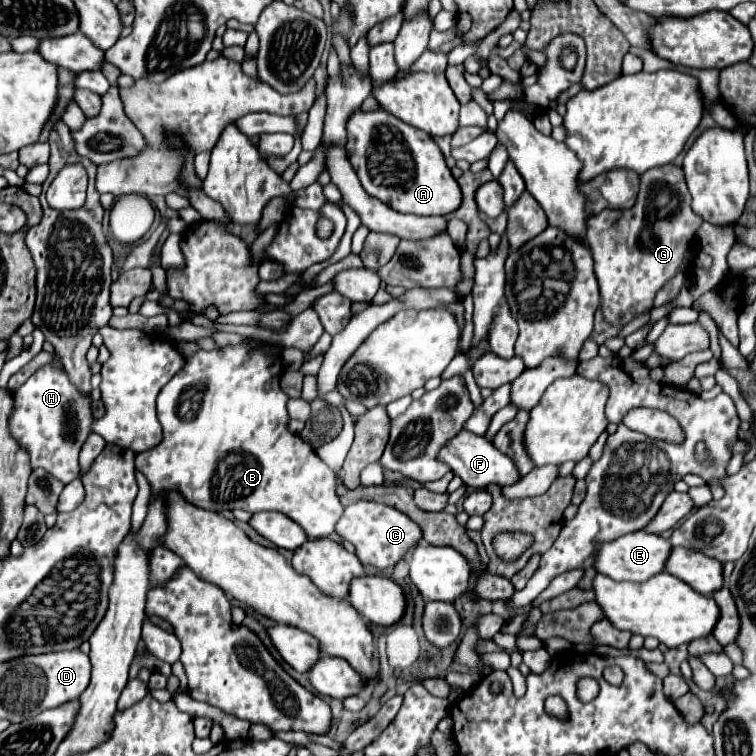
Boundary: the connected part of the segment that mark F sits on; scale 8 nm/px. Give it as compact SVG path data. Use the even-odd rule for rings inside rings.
M460 431L454 439L450 439L450 443L446 443L446 447L442 447L440 455L438 455L444 463L450 465L452 473L462 477L462 481L468 485L468 487L474 487L474 489L486 489L488 485L496 483L496 485L514 485L518 483L522 477L518 473L518 469L514 467L514 463L510 461L510 457L502 455L496 447L492 447L492 443L488 443L486 439L478 437L478 435L472 435L470 431Z

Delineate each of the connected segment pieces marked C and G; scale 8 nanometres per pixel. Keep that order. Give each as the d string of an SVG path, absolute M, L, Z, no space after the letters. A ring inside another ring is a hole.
M358 501L348 505L336 525L336 533L356 547L356 555L362 563L368 563L378 571L394 567L422 541L420 527L408 515L402 515L394 507L386 507L374 501Z
M662 165L648 169L640 177L640 193L630 209L604 209L592 215L586 223L586 241L594 257L594 273L602 295L604 321L614 327L626 327L634 317L648 313L654 307L656 293L676 277L678 271L690 269L686 253L692 249L698 227L704 223L700 215L692 211L692 197L684 181L684 171L678 165Z

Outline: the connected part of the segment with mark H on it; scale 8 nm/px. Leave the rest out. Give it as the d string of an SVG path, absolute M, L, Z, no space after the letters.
M52 353L52 361L40 367L18 391L14 391L14 415L10 417L12 435L30 451L32 467L42 467L62 483L78 477L78 453L92 433L92 397L78 391L70 381L62 359Z

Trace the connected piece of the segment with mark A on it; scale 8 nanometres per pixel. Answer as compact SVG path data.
M356 111L348 123L348 159L368 195L380 199L394 211L410 215L448 215L462 205L462 191L452 177L442 151L430 135L414 129L388 111Z

